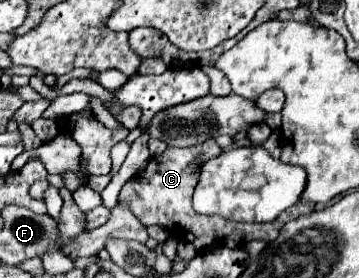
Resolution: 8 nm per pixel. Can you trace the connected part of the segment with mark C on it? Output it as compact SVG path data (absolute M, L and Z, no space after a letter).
M208 139L202 145L194 145L194 147L168 147L164 153L152 157L146 165L144 171L136 173L120 191L120 201L128 205L128 209L142 221L148 225L162 225L170 231L176 231L176 237L182 237L184 241L190 241L195 245L198 253L210 249L212 245L238 235L238 241L248 243L252 239L266 239L272 241L274 237L278 237L280 229L300 217L300 215L308 215L314 211L314 203L296 203L294 207L290 207L290 211L284 211L278 219L274 219L274 223L266 223L266 225L258 225L258 223L230 223L226 219L222 219L220 215L196 215L196 211L192 209L192 193L194 187L198 185L198 175L200 175L200 165L206 159L214 159L222 153L222 149L218 147L216 139Z

